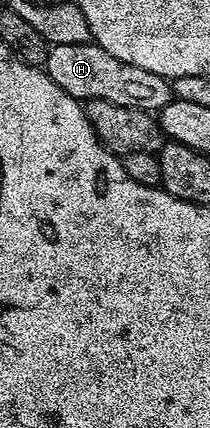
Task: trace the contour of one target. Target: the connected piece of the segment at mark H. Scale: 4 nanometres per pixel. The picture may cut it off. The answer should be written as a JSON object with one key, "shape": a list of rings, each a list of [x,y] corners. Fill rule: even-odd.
{"shape":[[[90,40],[83,44],[59,44],[49,46],[43,69],[46,74],[73,98],[78,100],[107,100],[111,104],[123,104],[127,108],[139,108],[150,112],[161,111],[168,102],[174,101],[170,79],[159,76],[155,72],[147,72],[147,68],[139,68],[135,64],[127,64],[115,56],[111,56],[102,46]]]}

